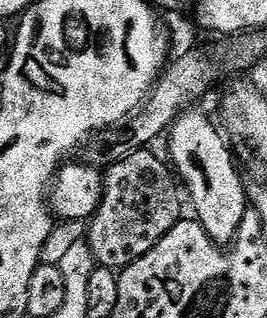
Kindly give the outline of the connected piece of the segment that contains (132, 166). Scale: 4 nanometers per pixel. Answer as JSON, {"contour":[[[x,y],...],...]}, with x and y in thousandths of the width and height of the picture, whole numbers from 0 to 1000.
{"contour":[[[566,469],[521,472],[386,538],[390,613],[322,711],[322,758],[363,836],[468,849],[502,818],[547,805],[682,692],[682,597],[663,550],[610,494],[569,481]]]}

